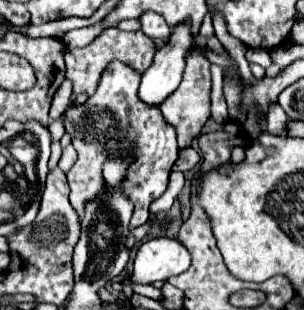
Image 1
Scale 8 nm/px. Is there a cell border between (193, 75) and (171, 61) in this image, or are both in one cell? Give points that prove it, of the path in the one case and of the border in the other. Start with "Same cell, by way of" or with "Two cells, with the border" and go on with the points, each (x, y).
Two cells, with the border (157, 107), (181, 84), (185, 70), (185, 59), (187, 57)

